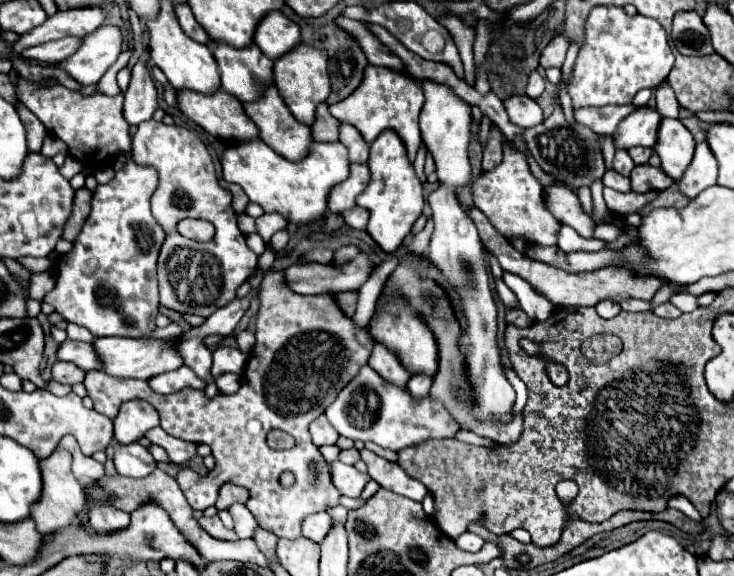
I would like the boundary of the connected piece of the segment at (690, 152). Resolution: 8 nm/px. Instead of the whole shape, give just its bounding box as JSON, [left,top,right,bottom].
[654,119,696,181]

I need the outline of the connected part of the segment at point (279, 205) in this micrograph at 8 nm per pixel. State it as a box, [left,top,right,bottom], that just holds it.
[222,139,350,225]

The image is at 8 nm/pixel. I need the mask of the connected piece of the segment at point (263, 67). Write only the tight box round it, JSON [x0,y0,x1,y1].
[214,43,274,103]

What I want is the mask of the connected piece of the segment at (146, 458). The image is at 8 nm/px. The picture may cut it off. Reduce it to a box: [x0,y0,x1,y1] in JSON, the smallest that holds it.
[114,443,156,479]

